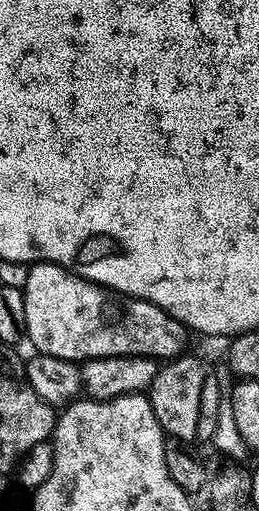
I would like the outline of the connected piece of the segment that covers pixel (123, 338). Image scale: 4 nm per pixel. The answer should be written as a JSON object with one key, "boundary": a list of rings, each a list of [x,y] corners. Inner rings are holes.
{"boundary":[[[49,261],[28,266],[26,273],[24,336],[37,353],[84,363],[96,357],[173,359],[184,350],[185,326],[141,297],[118,295]]]}

